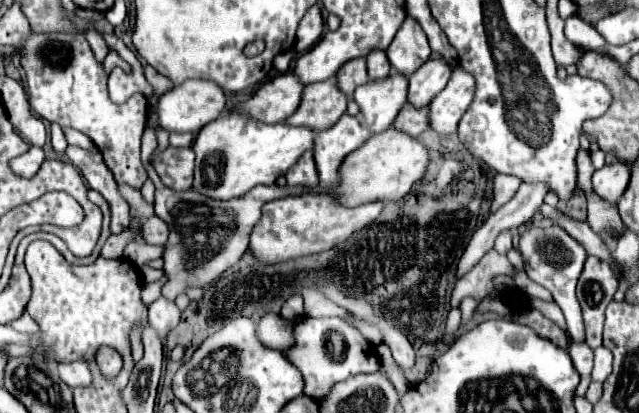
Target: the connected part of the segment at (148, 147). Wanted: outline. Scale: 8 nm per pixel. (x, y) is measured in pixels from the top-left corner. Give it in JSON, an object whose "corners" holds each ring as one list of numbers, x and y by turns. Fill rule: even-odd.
{"corners":[[148,126,146,132,144,132,144,136,142,136,142,164,150,164,150,158,154,154,156,146,158,146,156,134,154,134,152,126]]}

